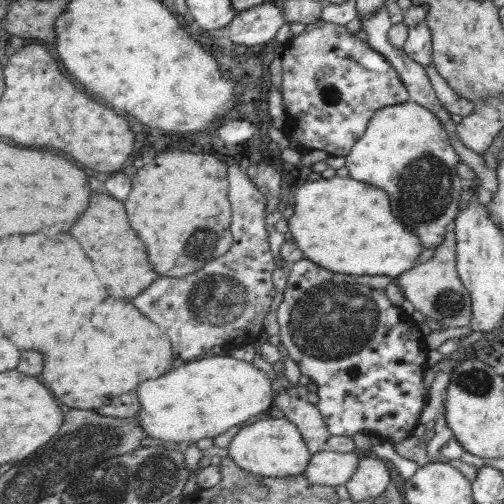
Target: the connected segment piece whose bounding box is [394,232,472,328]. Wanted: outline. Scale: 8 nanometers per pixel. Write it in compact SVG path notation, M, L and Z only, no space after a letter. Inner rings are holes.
M447 232L445 239L435 247L435 252L428 261L412 267L394 278L396 285L404 294L405 300L412 302L415 310L426 318L432 318L444 327L468 326L472 316L472 297L466 291L457 273L456 237Z

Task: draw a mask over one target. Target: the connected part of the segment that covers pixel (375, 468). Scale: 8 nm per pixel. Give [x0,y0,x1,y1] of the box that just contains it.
[346,456,393,500]

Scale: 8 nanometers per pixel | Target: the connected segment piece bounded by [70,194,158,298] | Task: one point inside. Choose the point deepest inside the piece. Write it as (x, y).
(118, 256)

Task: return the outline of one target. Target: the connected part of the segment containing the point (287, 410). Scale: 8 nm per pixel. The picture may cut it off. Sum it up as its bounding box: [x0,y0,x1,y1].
[272,391,330,454]

